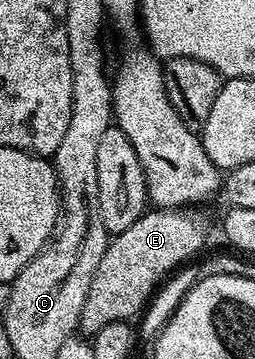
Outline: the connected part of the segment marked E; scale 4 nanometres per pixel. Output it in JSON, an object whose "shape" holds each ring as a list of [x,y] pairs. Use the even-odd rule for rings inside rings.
{"shape":[[[148,210],[138,218],[138,222],[134,222],[134,226],[115,233],[109,239],[106,254],[102,254],[98,270],[94,270],[88,297],[82,306],[81,333],[95,334],[107,324],[119,320],[128,322],[133,319],[131,316],[139,317],[153,299],[161,281],[177,266],[195,257],[192,255],[204,244],[204,224],[184,215],[188,214],[180,210]]]}

